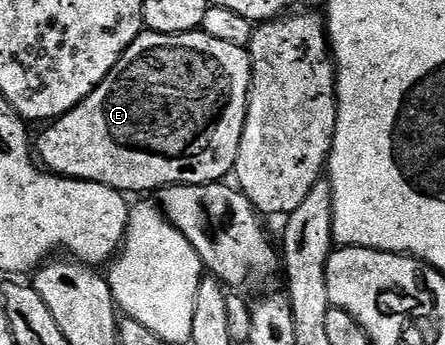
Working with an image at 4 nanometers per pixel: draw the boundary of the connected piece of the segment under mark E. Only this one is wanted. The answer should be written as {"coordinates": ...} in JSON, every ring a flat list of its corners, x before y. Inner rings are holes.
{"coordinates":[[143,31,139,37,134,40,132,47,128,47,120,55,120,59,116,63,116,67,112,67,112,71,108,71,108,75,104,80,98,84,96,91,92,91,92,95,88,95,79,105,72,107,72,111,68,111,62,117,55,117,53,121,49,122,45,126,46,129,42,134,37,134,36,137,36,157,39,162,49,172,56,173,60,177,74,177,78,181,91,181,92,183,100,183,101,185,107,185,113,189,118,190,123,195,131,195,130,193,142,193,138,195,150,195,155,191,161,191,166,188,167,185,207,185,213,181,222,181,229,178,234,171,234,164,236,163,236,155,240,151,240,135,244,135,244,119,246,118,246,112,248,111,248,95,250,94,250,54,241,45,233,45,232,43,224,43,220,39,212,39,212,35,203,33,201,31,195,31,192,33,151,33,149,31]]}

